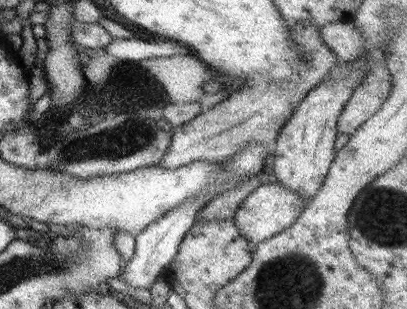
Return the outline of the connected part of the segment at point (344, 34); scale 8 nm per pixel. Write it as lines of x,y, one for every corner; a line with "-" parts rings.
332,22
321,27
320,31
325,44
339,61
354,60
366,48
364,36
351,22

